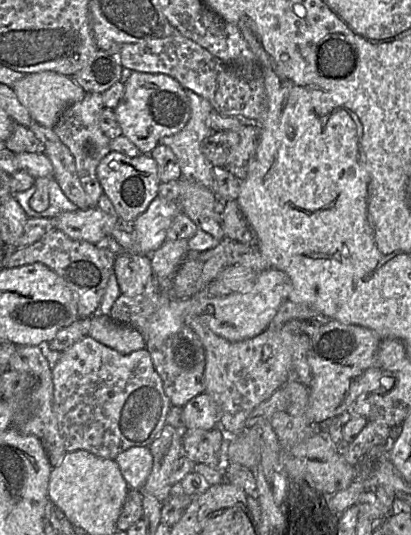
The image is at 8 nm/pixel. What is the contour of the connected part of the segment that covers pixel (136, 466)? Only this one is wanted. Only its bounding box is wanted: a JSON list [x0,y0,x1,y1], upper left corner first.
[115,447,153,490]

